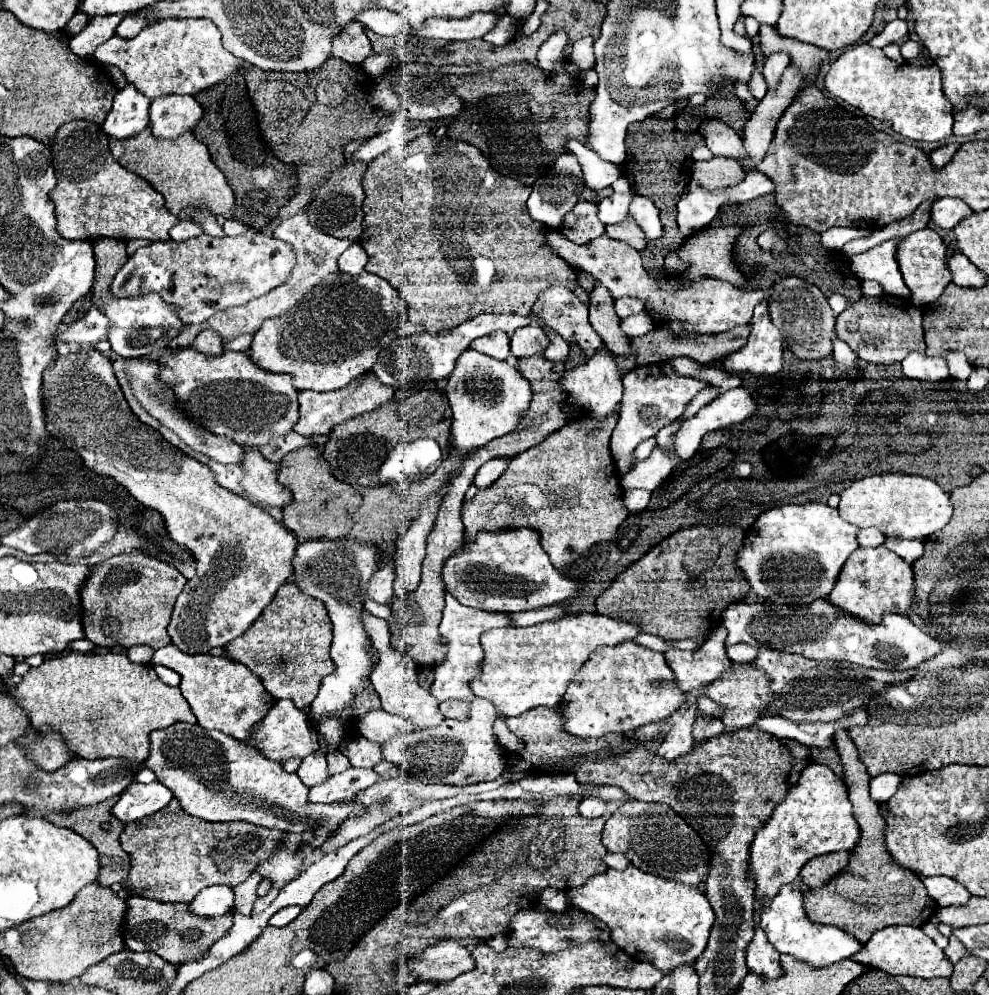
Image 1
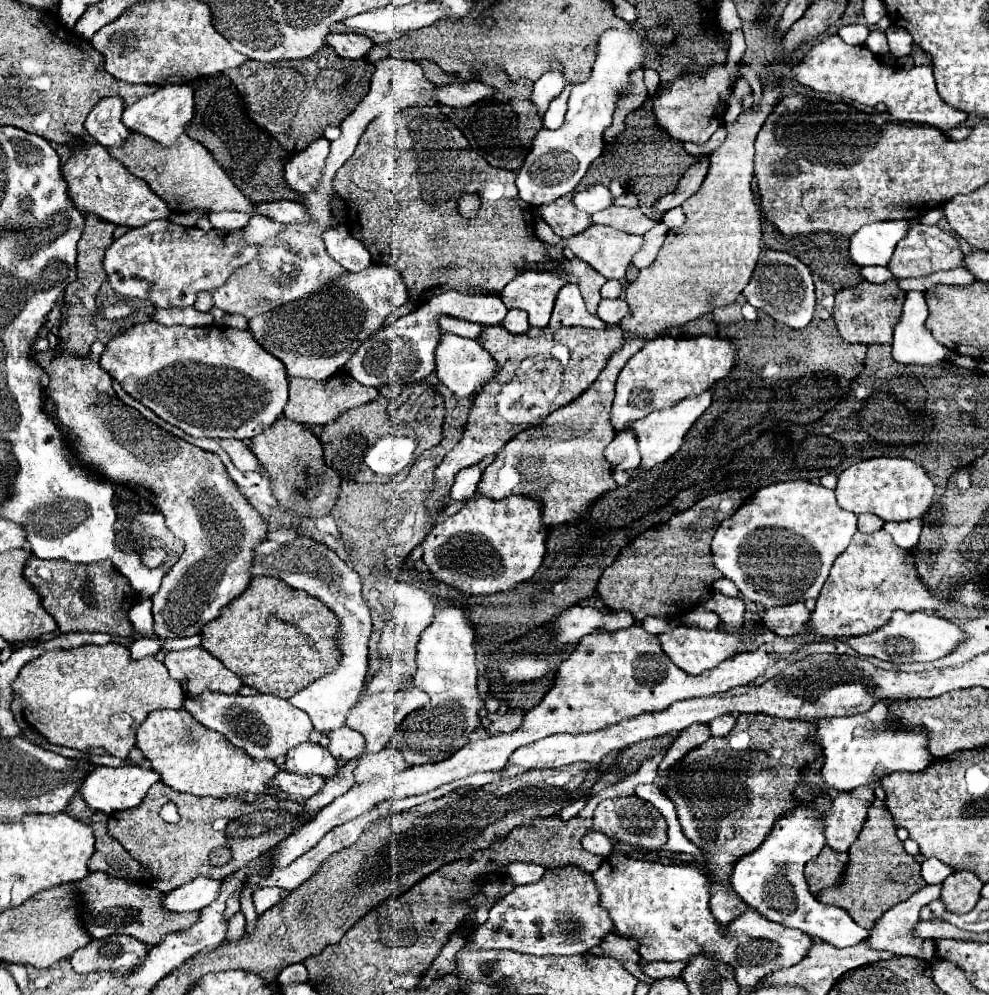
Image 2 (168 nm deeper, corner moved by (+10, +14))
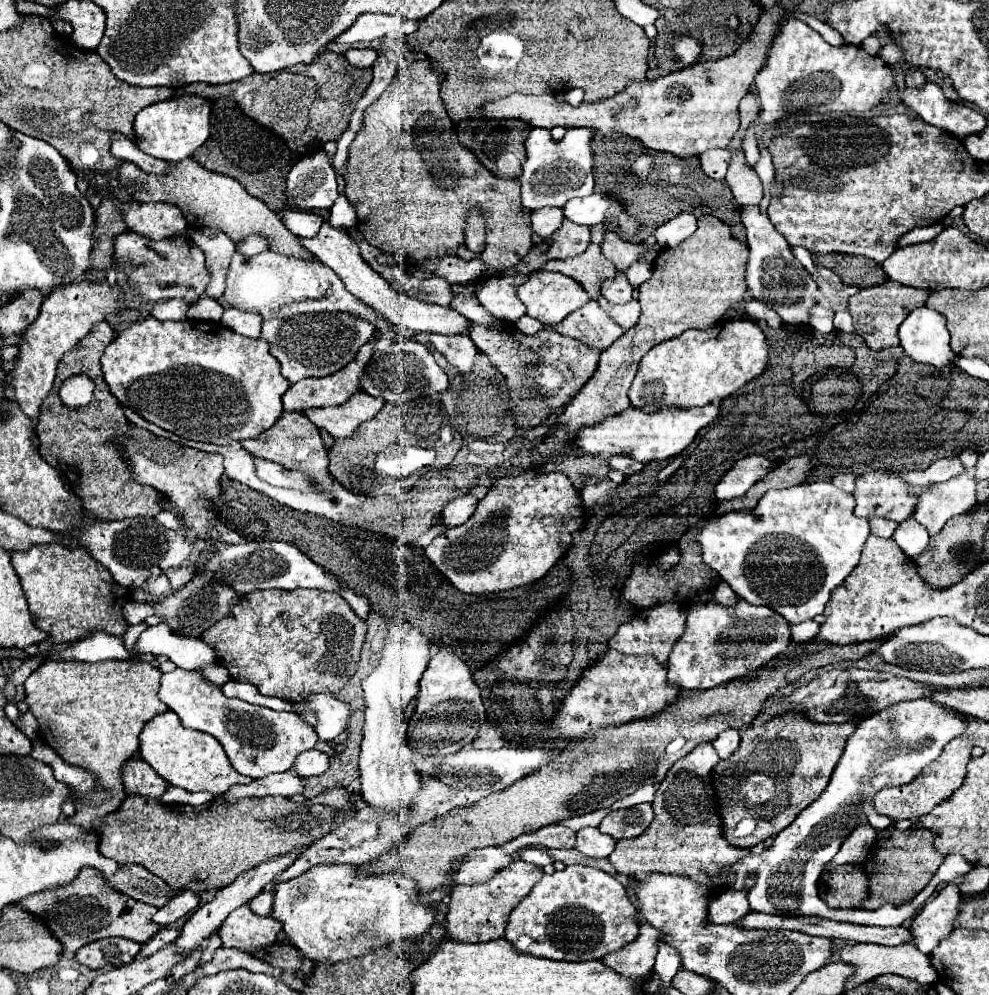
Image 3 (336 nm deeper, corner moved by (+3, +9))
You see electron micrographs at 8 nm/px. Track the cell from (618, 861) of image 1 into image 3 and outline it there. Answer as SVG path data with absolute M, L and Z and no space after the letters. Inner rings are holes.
M585 827L575 833L575 849L587 857L609 857L615 849L615 839L595 827Z

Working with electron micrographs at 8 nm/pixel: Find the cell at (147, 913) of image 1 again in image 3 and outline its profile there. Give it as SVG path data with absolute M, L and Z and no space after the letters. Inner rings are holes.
M89 867L81 869L73 885L65 885L65 889L49 889L49 893L35 893L33 897L25 897L25 901L17 901L17 905L41 919L53 937L61 941L63 953L69 955L75 955L83 945L103 937L125 937L137 943L145 943L159 931L159 927L151 921L151 917L157 913L153 905L125 897L107 885L97 869Z

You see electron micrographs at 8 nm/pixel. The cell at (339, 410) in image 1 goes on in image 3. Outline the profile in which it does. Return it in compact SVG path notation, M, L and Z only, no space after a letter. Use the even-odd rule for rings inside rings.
M359 391L353 395L345 405L339 407L321 407L321 409L307 409L305 415L319 427L325 429L333 439L347 439L353 437L361 423L373 419L385 401Z

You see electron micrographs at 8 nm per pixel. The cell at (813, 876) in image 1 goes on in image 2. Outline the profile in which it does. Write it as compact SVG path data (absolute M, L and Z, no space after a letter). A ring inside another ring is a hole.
M826 846L804 868L804 876L806 876L810 892L816 894L828 886L836 886L840 882L840 876L842 876L846 862L848 862L846 852L834 852L830 846Z

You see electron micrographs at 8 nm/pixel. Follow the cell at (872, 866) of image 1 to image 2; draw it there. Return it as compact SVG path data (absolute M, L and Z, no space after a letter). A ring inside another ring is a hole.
M874 802L868 804L868 818L862 826L862 832L858 834L858 840L850 846L848 856L850 856L850 860L846 864L846 872L842 872L842 884L838 884L838 888L826 888L826 892L818 892L816 898L822 904L832 904L832 906L844 908L846 912L850 912L852 920L866 930L870 930L874 926L874 922L878 920L878 916L882 916L888 908L908 900L914 892L918 892L926 886L926 880L920 876L920 864L910 854L906 854L902 842L896 838L896 826L892 822L890 812L884 806L876 806Z

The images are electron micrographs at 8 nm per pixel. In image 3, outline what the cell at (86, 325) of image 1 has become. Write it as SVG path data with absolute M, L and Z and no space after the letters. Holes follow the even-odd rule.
M169 299L169 301L157 303L153 307L153 317L179 321L179 319L185 319L187 317L187 311L189 311L189 303L185 303L181 299Z

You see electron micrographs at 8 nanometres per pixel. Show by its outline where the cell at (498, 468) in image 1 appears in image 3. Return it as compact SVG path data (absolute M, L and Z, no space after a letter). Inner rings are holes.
M463 493L463 495L459 495L457 499L453 499L449 505L445 505L439 523L441 523L445 529L457 527L457 525L465 523L465 521L473 515L475 505L477 505L477 497L471 495L471 493Z

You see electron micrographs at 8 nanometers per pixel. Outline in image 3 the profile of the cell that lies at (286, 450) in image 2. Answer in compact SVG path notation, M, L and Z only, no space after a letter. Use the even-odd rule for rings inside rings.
M283 413L283 417L279 417L277 423L269 427L265 433L261 433L261 437L245 439L241 441L241 447L249 451L253 457L261 457L261 459L279 463L285 469L305 471L313 479L313 483L319 485L321 491L331 489L331 475L327 471L327 465L329 465L327 449L319 437L317 427L303 413Z

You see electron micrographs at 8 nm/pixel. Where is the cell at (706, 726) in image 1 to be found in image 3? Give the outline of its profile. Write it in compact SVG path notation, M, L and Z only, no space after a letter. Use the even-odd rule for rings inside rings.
M711 743L697 745L687 757L679 759L659 785L653 801L655 819L649 829L637 839L619 839L609 861L627 877L645 881L649 873L681 875L697 883L703 883L711 893L719 895L727 891L727 885L719 877L725 867L741 861L749 849L737 849L729 845L723 835L723 821L719 809L713 809L715 793L711 789L711 773L719 763L717 751Z

